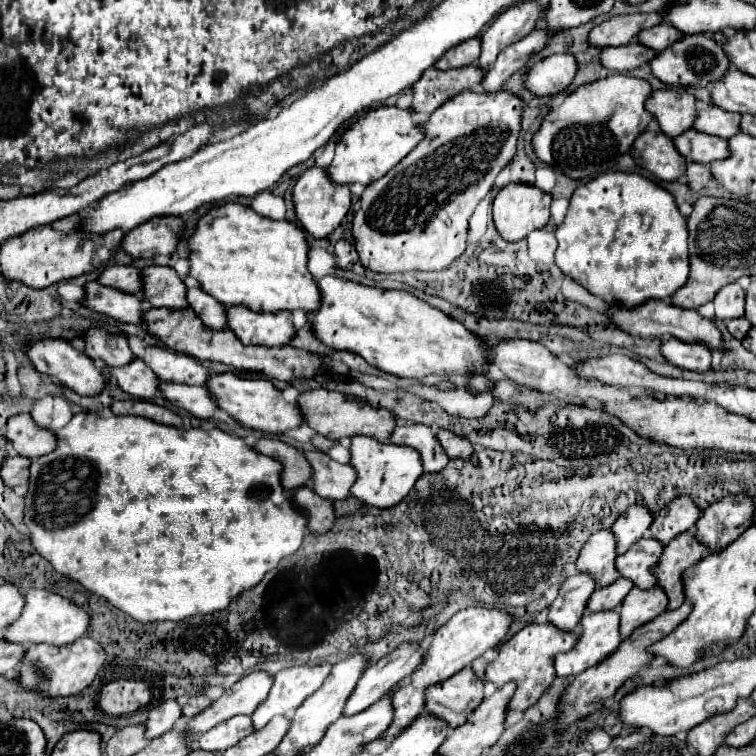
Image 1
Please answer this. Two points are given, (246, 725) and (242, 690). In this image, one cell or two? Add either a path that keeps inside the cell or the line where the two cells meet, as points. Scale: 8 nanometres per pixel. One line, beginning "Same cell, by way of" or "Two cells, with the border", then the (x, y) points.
Two cells, with the border (195, 744), (199, 735), (208, 732), (214, 726), (226, 722), (226, 720), (230, 720), (234, 716), (251, 716)

